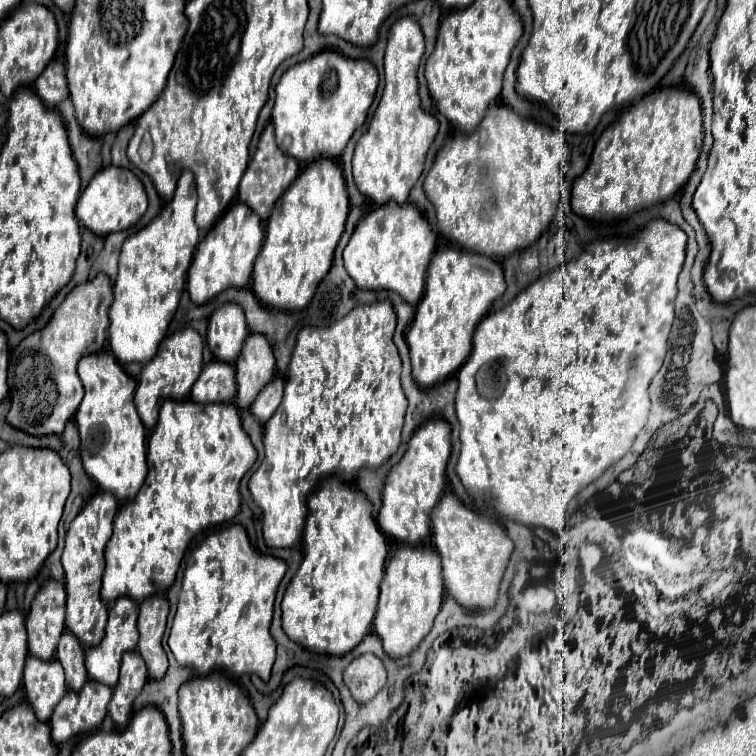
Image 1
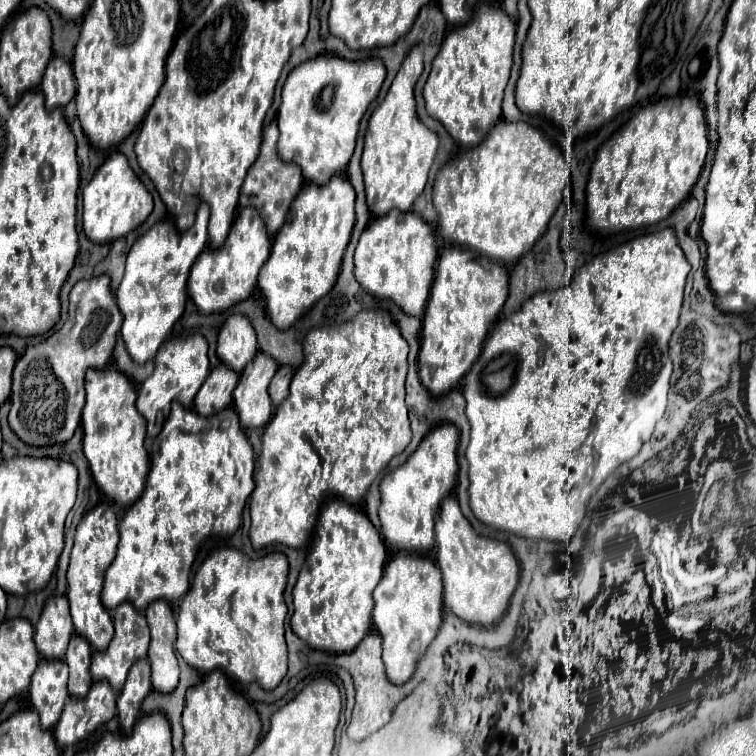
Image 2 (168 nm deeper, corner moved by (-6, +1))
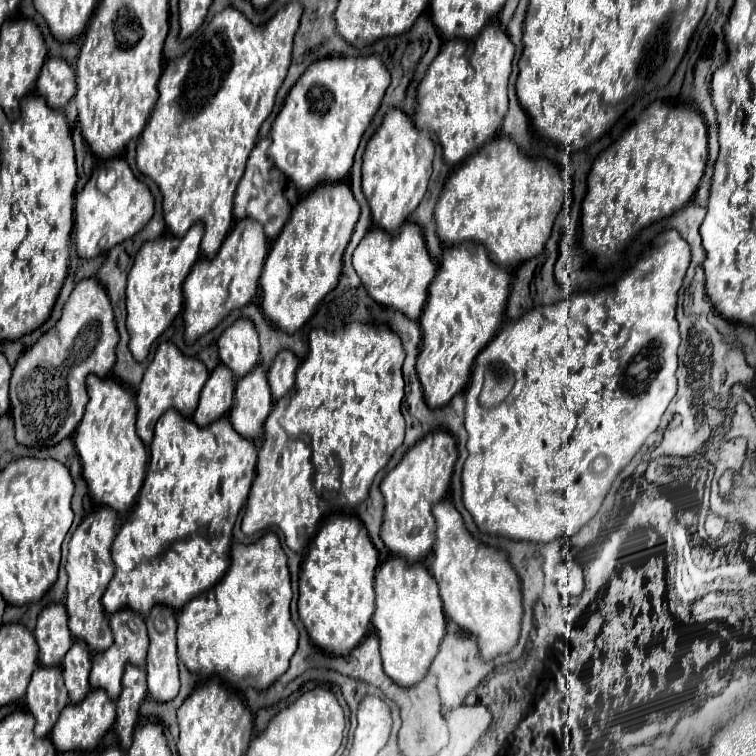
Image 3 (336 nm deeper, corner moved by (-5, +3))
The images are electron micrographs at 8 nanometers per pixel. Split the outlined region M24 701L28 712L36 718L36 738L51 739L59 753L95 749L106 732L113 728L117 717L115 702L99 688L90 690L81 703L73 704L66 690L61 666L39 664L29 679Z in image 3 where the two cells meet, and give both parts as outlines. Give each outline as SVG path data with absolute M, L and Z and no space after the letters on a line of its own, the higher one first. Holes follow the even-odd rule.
M39 664L29 679L24 701L28 712L36 718L36 738L49 738L61 711L71 702L63 668Z
M96 688L90 690L81 703L73 704L70 702L61 711L55 726L52 728L49 739L52 740L57 752L69 752L74 750L93 750L107 731L113 728L117 717L115 702L111 700L106 691Z

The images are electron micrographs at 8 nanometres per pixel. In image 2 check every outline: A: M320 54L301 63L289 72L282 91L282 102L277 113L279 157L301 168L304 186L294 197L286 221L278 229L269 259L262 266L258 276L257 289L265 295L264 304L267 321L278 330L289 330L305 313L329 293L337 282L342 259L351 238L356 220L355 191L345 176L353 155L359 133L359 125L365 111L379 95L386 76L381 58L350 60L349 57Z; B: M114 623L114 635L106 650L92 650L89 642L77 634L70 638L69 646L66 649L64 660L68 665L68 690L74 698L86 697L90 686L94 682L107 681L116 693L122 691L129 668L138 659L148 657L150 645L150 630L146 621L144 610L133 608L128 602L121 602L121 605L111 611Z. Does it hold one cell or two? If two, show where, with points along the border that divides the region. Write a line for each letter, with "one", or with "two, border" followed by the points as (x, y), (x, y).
A: two, border (344, 174), (338, 173), (324, 184), (305, 183)
B: two, border (93, 651), (90, 654), (89, 672), (94, 681)

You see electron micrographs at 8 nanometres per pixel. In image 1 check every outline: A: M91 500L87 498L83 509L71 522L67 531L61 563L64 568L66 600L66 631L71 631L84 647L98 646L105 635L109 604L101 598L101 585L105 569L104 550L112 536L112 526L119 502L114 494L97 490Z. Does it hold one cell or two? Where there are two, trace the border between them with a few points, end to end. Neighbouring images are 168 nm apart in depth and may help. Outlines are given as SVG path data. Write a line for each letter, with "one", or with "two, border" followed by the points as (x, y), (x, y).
A: one

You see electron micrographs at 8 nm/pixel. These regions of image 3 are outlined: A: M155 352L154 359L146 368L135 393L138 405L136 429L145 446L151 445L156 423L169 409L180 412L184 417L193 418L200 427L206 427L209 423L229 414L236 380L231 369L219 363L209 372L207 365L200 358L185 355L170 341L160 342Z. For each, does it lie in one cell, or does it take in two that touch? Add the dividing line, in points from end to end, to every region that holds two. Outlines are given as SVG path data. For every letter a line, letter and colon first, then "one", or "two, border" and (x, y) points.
A: two, border (209, 372), (207, 379), (201, 387), (196, 408), (192, 413), (193, 417)

